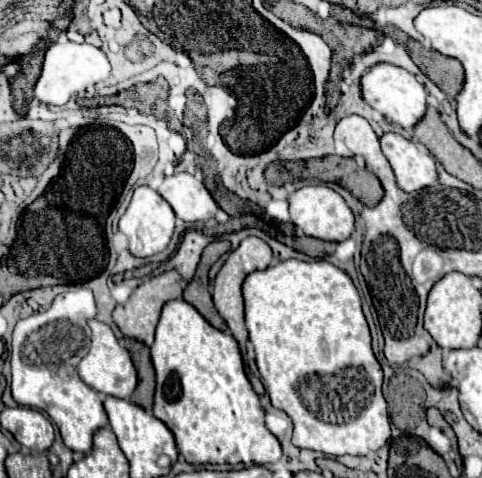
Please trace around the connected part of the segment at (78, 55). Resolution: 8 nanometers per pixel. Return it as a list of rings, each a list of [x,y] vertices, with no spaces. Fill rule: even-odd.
[[[75,29],[61,32],[58,39],[46,50],[40,80],[34,88],[34,98],[44,104],[62,106],[78,94],[86,92],[88,86],[96,86],[110,74],[110,62],[99,47],[84,41],[84,36]]]

